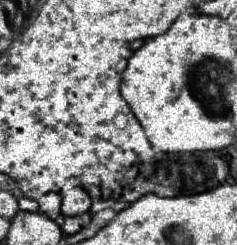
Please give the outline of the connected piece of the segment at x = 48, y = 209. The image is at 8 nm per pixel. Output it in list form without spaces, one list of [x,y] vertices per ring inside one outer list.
[[[47,193],[39,199],[39,213],[43,213],[47,219],[57,219],[59,217],[59,201],[61,197],[55,193]]]

